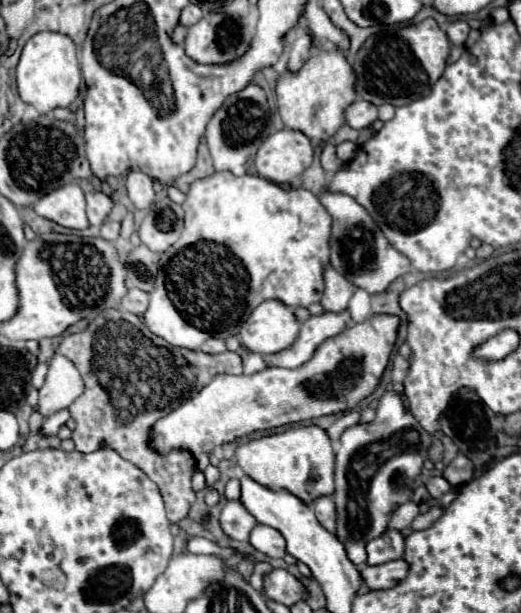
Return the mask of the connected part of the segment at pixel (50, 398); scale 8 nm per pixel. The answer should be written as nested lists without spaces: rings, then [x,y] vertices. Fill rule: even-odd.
[[[55,355],[49,365],[45,385],[39,389],[39,413],[49,417],[71,403],[85,391],[85,381],[79,369],[65,355]]]

